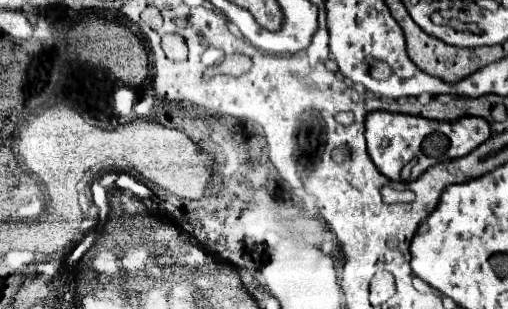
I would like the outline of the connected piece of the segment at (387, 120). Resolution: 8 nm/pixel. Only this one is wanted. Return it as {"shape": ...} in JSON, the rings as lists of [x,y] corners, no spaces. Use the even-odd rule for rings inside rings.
{"shape":[[[374,111],[366,117],[366,143],[368,143],[370,159],[380,169],[380,173],[386,175],[390,181],[400,179],[400,169],[412,157],[418,157],[418,163],[412,169],[412,179],[416,179],[436,163],[468,155],[490,137],[492,137],[490,123],[482,117],[462,117],[452,123],[428,121],[428,119],[420,119],[412,115],[398,115],[398,113],[388,113],[388,111]],[[384,139],[388,139],[388,145],[384,145]]]}

